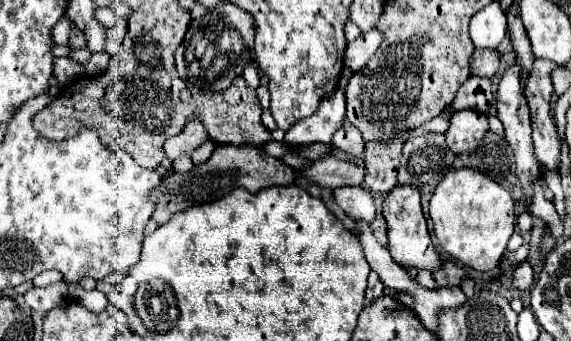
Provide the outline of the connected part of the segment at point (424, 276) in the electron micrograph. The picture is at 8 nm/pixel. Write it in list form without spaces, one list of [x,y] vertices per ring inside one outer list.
[[[412,268],[412,270],[408,270],[408,272],[410,272],[410,276],[412,276],[418,284],[422,284],[422,286],[426,286],[426,288],[438,288],[438,284],[436,284],[436,280],[434,280],[434,276],[432,276],[430,270],[416,270],[416,268]]]

